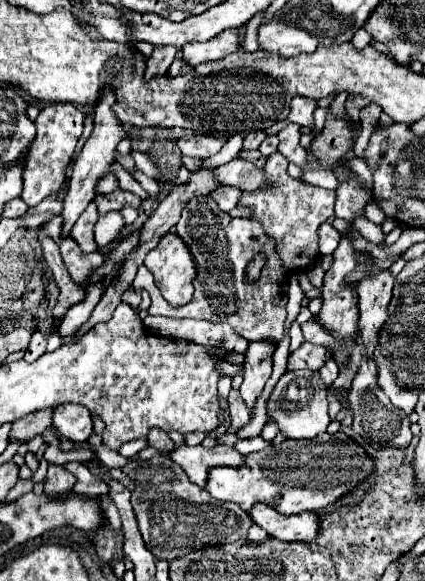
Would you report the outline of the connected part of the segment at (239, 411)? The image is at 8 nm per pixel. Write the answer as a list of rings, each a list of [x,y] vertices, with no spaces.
[[[231,389],[229,393],[229,413],[231,413],[231,425],[227,433],[235,435],[245,427],[245,403],[241,401],[241,395],[237,389]]]

